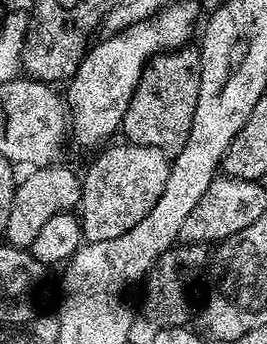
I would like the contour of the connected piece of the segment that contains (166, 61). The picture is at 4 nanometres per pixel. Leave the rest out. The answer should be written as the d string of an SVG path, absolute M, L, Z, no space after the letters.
M185 47L179 50L178 55L161 55L149 64L144 70L144 76L141 77L138 87L132 92L132 98L128 100L126 115L122 133L125 133L127 140L133 145L145 145L161 149L163 153L175 155L179 153L180 148L186 143L190 135L190 127L194 123L194 107L198 107L198 87L200 79L195 68L188 66L188 60L193 60L194 53L191 48Z

